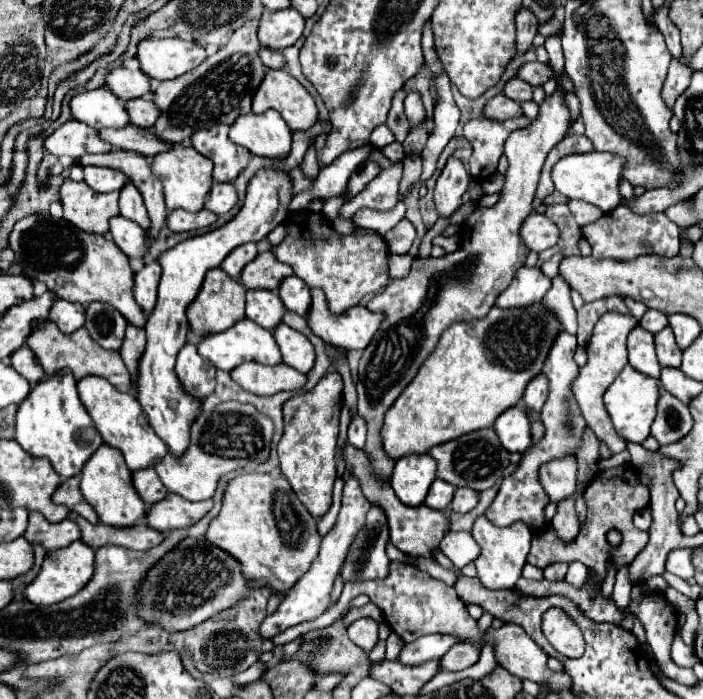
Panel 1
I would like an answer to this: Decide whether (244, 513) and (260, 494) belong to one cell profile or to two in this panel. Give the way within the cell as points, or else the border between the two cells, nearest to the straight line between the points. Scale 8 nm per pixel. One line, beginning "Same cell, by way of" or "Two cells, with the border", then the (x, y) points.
Same cell, by way of (255, 505)

